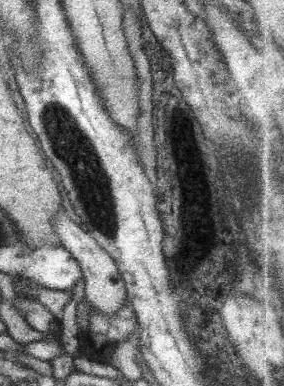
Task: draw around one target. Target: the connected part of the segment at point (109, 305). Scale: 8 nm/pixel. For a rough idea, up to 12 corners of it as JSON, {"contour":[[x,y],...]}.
{"contour":[[64,211],[60,245],[80,264],[84,299],[107,316],[129,305],[117,263]]}

